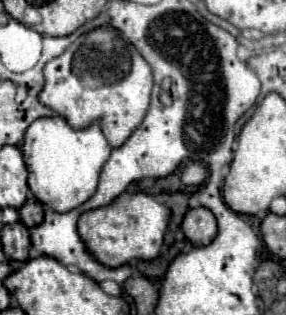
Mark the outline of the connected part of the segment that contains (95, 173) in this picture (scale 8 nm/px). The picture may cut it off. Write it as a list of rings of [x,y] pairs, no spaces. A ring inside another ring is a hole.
[[[46,117],[34,121],[22,141],[22,153],[28,169],[28,187],[34,197],[58,213],[72,211],[86,203],[98,187],[100,171],[110,157],[110,145],[100,125],[76,131],[62,117]]]

